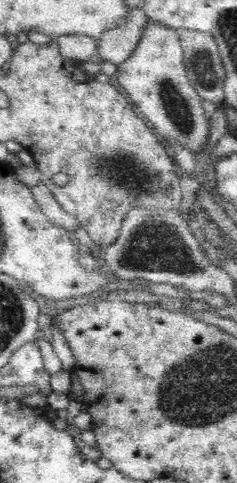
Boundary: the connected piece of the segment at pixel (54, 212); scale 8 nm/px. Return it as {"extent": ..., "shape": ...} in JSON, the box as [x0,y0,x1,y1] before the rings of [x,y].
{"extent":[31,181,82,231],"shape":[[[43,181],[31,187],[31,190],[35,202],[39,205],[39,209],[42,210],[42,213],[44,213],[54,225],[68,231],[76,231],[78,228],[82,228],[82,226],[78,224],[78,220],[66,212],[62,204],[60,204],[53,196],[53,193],[44,185]]]}

